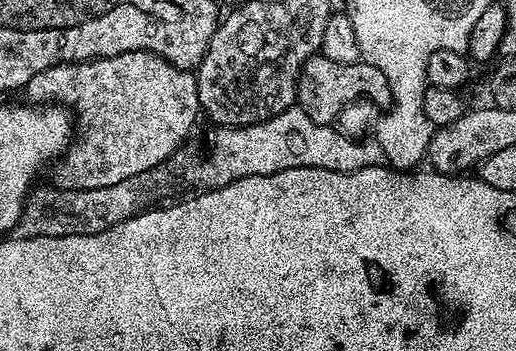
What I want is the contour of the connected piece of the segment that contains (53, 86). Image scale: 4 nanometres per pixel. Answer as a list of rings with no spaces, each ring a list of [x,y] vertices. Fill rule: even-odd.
[[[148,51],[53,65],[45,73],[37,73],[37,77],[29,77],[25,94],[32,104],[62,105],[73,109],[77,116],[77,134],[50,168],[50,182],[61,189],[105,189],[105,185],[118,185],[120,181],[129,181],[129,177],[137,177],[137,173],[167,162],[174,151],[188,142],[187,134],[201,119],[196,72],[181,69]]]

